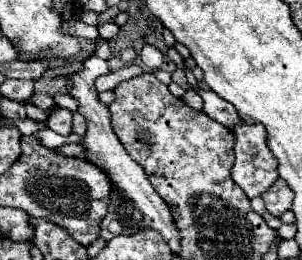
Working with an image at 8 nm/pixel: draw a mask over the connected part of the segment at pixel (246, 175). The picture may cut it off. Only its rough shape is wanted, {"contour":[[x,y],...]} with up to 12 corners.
{"contour":[[262,124],[234,128],[232,180],[248,198],[278,178]]}

